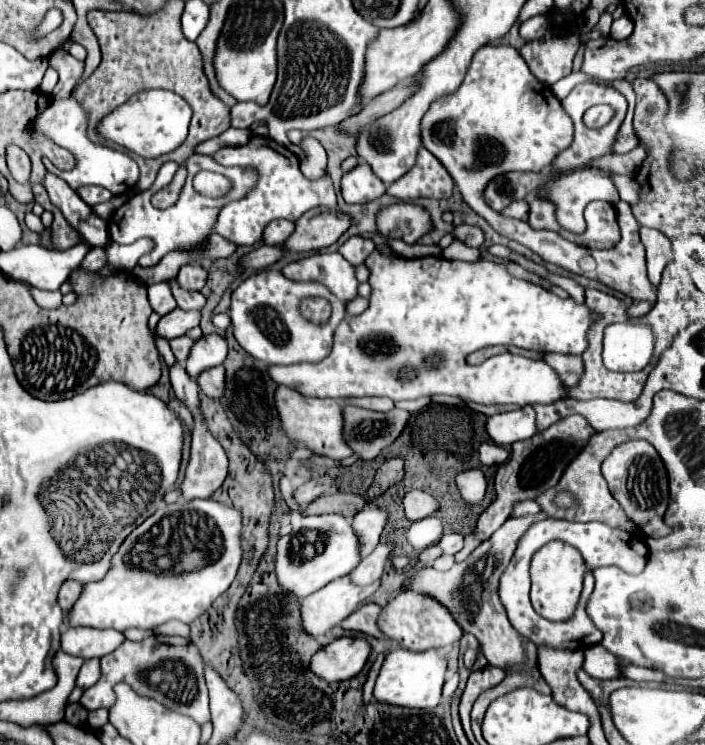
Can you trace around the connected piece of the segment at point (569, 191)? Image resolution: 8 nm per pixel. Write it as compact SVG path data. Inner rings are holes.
M585 169L585 171L571 173L571 175L563 175L557 181L551 181L549 185L545 185L537 195L541 195L543 199L549 199L557 207L557 223L561 223L561 227L565 227L567 231L573 231L573 233L585 231L583 209L589 201L601 199L601 201L607 201L613 205L619 203L619 193L617 193L613 181L609 179L609 173L601 171L601 169Z

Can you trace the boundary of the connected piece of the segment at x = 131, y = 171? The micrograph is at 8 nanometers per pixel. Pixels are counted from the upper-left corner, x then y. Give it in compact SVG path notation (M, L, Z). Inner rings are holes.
M63 99L63 101L53 101L37 119L35 119L35 129L45 135L47 139L51 139L55 145L67 149L73 157L75 157L75 167L71 171L61 171L57 169L47 157L43 157L43 163L47 167L47 171L55 173L57 177L65 179L69 183L71 189L79 189L83 185L101 185L109 191L113 191L113 195L121 195L127 193L135 187L137 179L139 179L139 167L137 163L115 149L107 149L107 147L97 147L93 145L87 135L85 135L85 123L87 123L87 115L85 111L77 105L75 99Z

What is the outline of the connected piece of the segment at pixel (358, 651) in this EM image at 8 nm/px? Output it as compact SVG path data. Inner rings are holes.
M339 637L313 655L309 669L327 683L339 683L363 669L369 651L369 643L361 637Z

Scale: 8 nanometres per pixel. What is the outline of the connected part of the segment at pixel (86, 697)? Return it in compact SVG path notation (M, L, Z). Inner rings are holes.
M155 635L147 637L143 641L127 641L117 647L111 655L101 657L101 677L95 685L83 691L81 705L87 711L105 707L109 709L115 703L113 687L117 683L127 683L137 695L157 699L157 703L163 703L165 707L193 717L199 725L205 725L211 721L209 711L209 693L205 685L205 667L199 655L197 645L191 639L185 637L169 637L169 635ZM187 677L187 685L185 685Z

